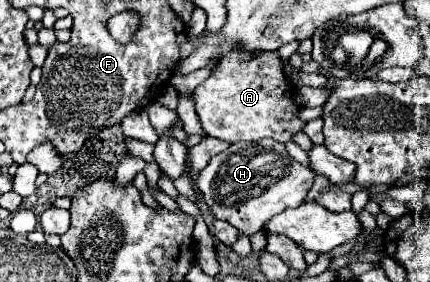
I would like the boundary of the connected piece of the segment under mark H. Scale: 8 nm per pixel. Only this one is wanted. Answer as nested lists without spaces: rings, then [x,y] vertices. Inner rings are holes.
[[[265,138],[263,142],[235,142],[231,144],[223,154],[217,154],[211,158],[209,166],[203,168],[195,180],[195,186],[203,198],[203,202],[211,208],[213,216],[217,220],[225,220],[231,226],[239,230],[239,236],[253,236],[259,230],[265,228],[265,222],[269,222],[275,214],[283,212],[285,208],[295,208],[305,202],[307,192],[313,186],[313,170],[301,166],[297,160],[293,160],[285,144]]]

